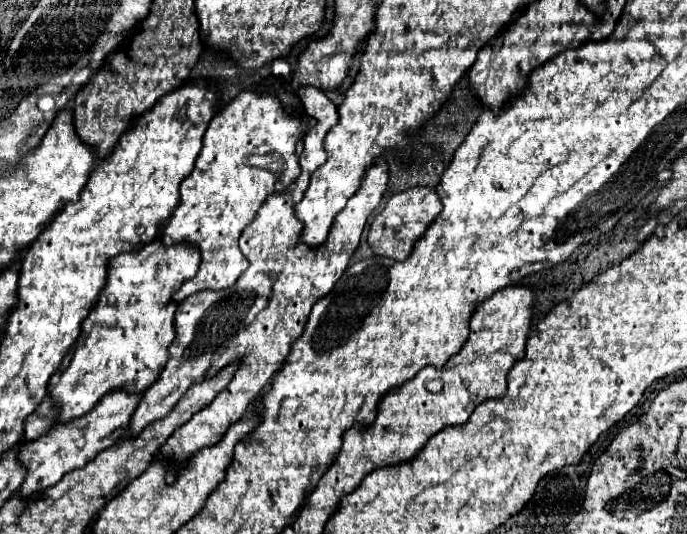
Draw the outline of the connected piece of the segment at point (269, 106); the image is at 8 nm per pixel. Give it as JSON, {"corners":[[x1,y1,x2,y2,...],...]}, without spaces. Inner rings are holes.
{"corners":[[253,91,239,93,227,107,221,109,221,113,211,119,195,167,181,181,179,207,163,227,163,245,169,247,187,243,197,247,201,253,197,275,173,295,177,305,197,291,219,291,235,285,239,275,249,265,239,249,239,235,255,219,267,195,275,193,277,181,281,181,283,187,289,187,299,177,299,157,295,153,295,145,299,139,303,139,307,127,311,125,313,119,307,115,289,115,277,95],[271,151,279,151,283,155,285,167,281,179,267,169,247,165,249,155,265,155]]}

